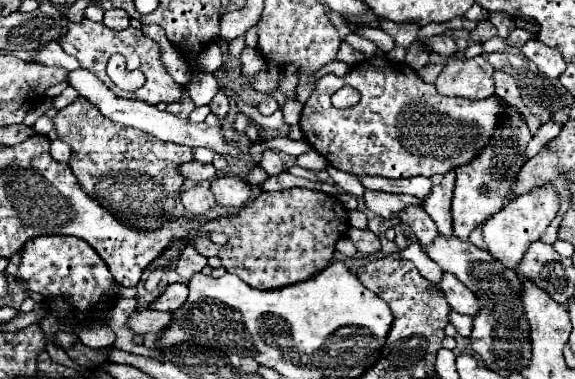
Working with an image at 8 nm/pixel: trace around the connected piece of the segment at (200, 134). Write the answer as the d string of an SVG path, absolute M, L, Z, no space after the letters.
M72 70L68 72L68 78L66 78L68 86L72 86L80 98L86 98L90 104L94 104L102 116L114 120L114 122L120 122L124 126L132 126L136 130L142 130L142 132L148 132L164 142L174 142L174 144L182 144L182 146L190 146L190 148L196 148L196 146L202 146L202 148L208 148L208 150L214 150L216 154L222 154L222 156L232 156L232 158L242 158L244 152L238 148L236 142L228 142L224 136L222 136L222 128L218 126L208 126L206 122L192 122L192 120L182 120L170 112L160 112L154 104L148 104L148 102L140 102L140 100L130 100L130 98L120 98L116 96L110 88L106 88L104 82L100 82L92 72L88 70Z

